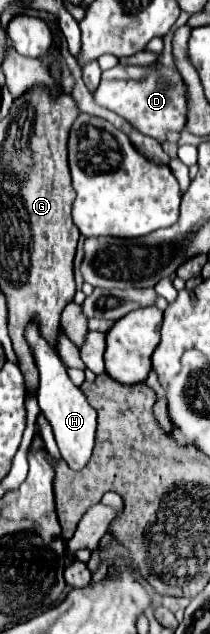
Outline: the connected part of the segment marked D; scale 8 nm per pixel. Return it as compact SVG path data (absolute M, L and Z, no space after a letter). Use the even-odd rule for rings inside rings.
M157 62L157 70L151 66L123 66L117 64L115 68L103 72L101 84L95 90L95 102L103 108L117 112L125 118L135 130L145 136L155 138L159 144L165 142L167 132L181 132L187 124L189 112L189 98L187 98L187 84L183 82L181 74L175 68L167 68Z

